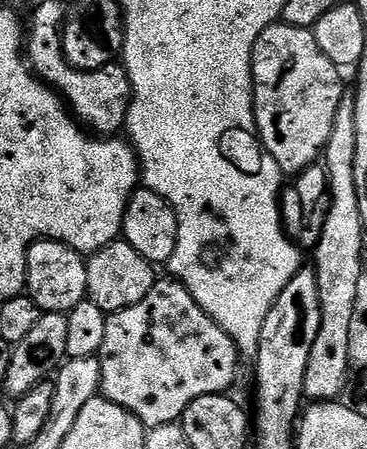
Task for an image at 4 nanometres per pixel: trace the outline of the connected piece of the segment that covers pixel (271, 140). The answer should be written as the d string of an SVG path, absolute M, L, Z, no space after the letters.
M279 20L260 32L252 52L254 119L262 146L283 175L301 174L331 145L334 121L342 106L342 74L340 67L320 52L313 29L296 28Z

